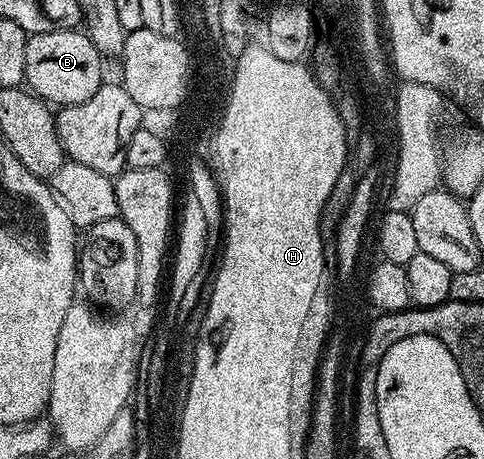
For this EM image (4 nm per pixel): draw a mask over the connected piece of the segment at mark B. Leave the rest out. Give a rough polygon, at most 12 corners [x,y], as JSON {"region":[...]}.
{"region":[[82,29],[32,34],[25,86],[55,108],[104,85]]}

